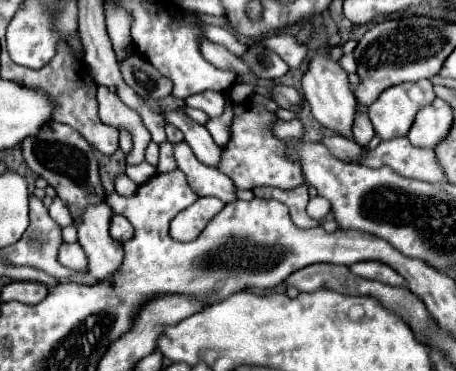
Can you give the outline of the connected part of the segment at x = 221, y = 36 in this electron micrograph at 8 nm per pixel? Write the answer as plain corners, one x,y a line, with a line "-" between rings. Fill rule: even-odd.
204,26
204,30
206,30
206,36
214,42
214,44
222,44
222,46
226,46
232,54
236,54
236,56
242,56
242,54
246,54
248,52
248,44
242,44
242,42
238,42
236,40
236,36
230,32
230,30
226,30
226,28
218,28
218,26

